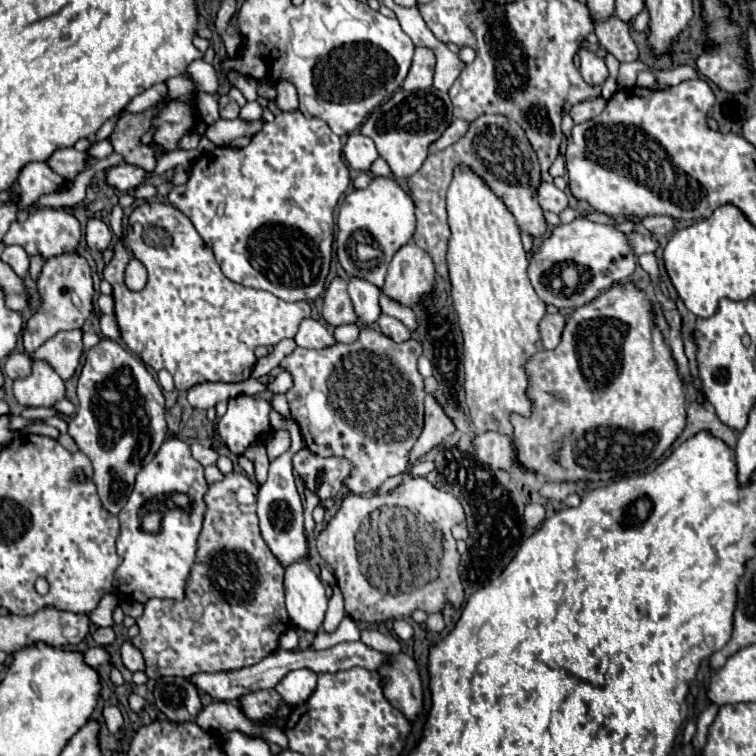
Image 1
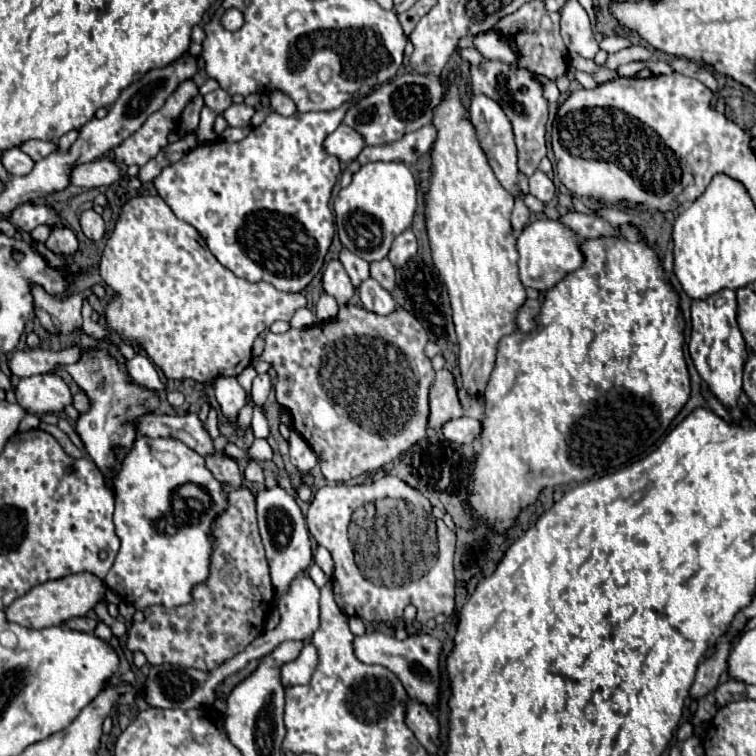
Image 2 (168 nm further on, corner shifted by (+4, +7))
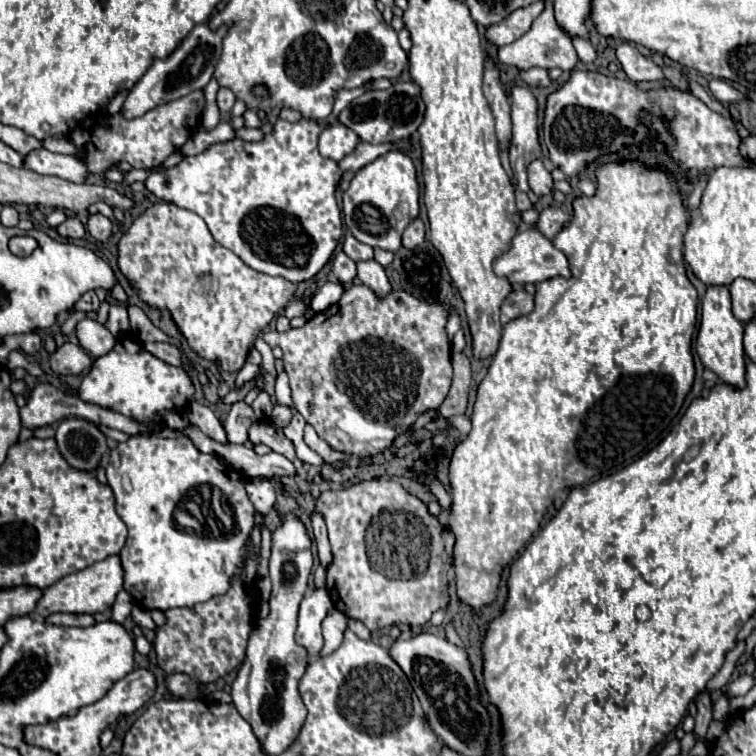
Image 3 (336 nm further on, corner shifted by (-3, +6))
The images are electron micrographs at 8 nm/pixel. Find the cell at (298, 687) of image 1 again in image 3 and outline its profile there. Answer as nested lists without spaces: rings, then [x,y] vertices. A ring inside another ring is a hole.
[[[332,610],[332,612],[328,612],[326,620],[322,622],[324,648],[322,648],[320,656],[328,656],[328,654],[332,654],[332,652],[342,644],[342,636],[344,636],[346,626],[348,626],[348,618],[346,618],[340,610]]]

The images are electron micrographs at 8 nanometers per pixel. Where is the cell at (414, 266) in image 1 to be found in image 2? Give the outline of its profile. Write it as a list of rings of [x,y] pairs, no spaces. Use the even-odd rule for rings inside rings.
[[[407,229],[395,237],[389,251],[389,259],[395,267],[403,267],[415,253],[417,253],[417,237],[411,229]]]

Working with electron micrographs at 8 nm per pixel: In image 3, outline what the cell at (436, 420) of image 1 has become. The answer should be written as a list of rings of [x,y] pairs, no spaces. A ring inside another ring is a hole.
[[[452,354],[452,368],[454,368],[452,386],[450,386],[450,392],[444,400],[444,404],[438,410],[438,414],[444,418],[464,414],[466,406],[468,406],[468,388],[470,388],[470,380],[472,380],[470,360],[464,354]]]

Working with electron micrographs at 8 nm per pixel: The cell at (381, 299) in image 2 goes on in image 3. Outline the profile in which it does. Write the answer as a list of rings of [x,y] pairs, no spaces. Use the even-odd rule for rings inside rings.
[[[376,260],[358,262],[358,278],[362,280],[364,286],[374,290],[374,294],[378,294],[380,298],[390,294],[390,290],[392,290],[392,284],[390,284],[384,268]]]

